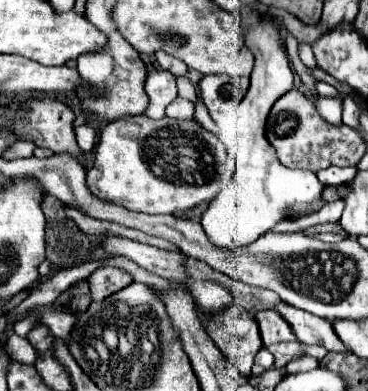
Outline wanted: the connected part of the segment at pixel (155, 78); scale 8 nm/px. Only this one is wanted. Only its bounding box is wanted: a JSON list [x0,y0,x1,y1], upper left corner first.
[145,69,177,119]

